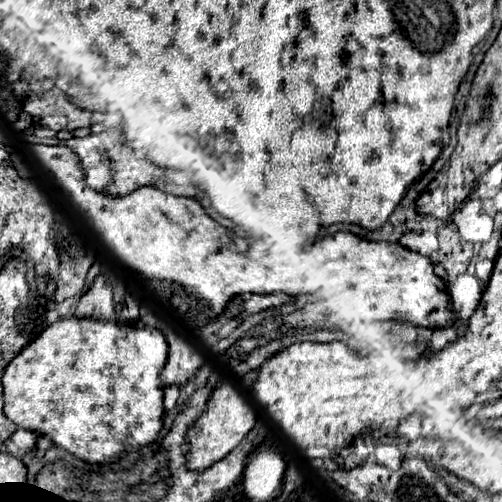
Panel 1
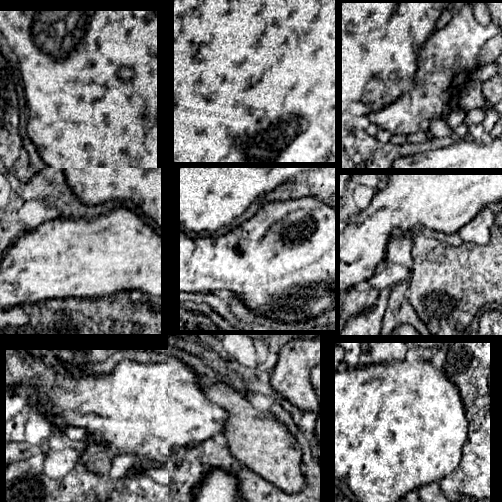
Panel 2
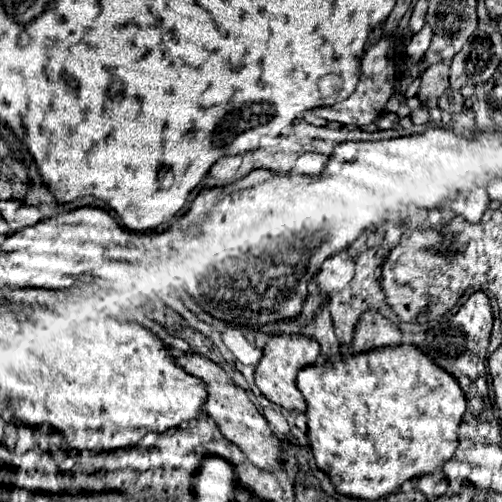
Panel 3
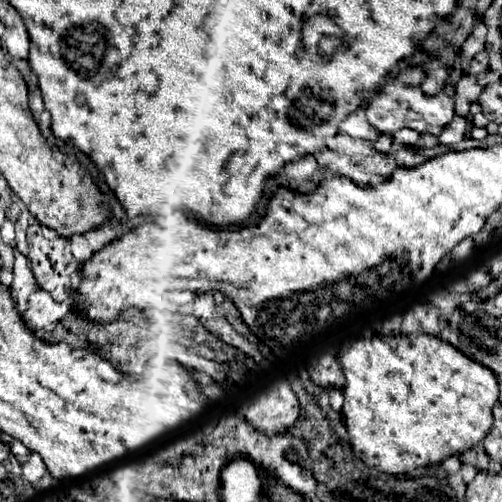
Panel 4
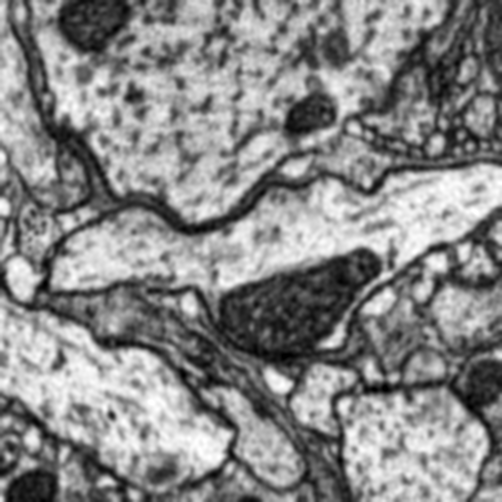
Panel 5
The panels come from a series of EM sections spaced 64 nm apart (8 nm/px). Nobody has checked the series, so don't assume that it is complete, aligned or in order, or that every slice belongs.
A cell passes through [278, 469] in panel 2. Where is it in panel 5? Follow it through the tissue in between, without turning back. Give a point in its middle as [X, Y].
[266, 448]

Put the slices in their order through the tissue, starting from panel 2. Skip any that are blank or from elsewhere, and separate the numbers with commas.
2, 1, 3, 5, 4

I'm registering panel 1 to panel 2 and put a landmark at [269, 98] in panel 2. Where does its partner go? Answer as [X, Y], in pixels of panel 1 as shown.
[209, 120]

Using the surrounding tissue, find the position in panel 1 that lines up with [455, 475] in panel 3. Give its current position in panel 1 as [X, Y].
[3, 439]

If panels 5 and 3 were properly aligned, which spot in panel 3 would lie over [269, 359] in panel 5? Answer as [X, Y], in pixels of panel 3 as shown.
[238, 332]

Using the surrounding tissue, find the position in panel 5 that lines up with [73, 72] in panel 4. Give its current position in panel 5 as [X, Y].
[76, 47]

